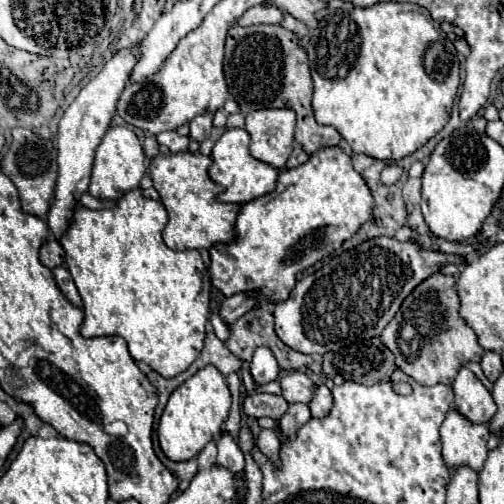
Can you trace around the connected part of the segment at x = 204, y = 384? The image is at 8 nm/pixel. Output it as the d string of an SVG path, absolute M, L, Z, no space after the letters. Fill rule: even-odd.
M213 365L199 369L169 397L169 403L161 415L157 429L161 451L171 461L189 461L197 457L197 453L221 431L221 425L229 415L229 407L231 407L231 393L225 383L225 377Z

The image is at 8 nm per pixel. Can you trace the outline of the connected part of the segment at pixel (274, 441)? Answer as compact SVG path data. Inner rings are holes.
M263 429L263 431L259 433L257 447L259 447L259 451L261 451L265 457L277 459L277 457L279 457L279 449L281 449L281 443L279 443L277 433L271 431L271 429Z

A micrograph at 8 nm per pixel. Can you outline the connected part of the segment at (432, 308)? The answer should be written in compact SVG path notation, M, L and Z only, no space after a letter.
M443 273L419 283L381 333L381 341L397 357L397 367L421 385L451 385L463 363L481 361L485 353L477 343L475 331L459 315L461 301L455 283L453 275Z

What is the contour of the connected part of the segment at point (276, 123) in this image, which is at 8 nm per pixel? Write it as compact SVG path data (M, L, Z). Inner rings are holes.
M259 109L247 115L245 129L251 135L251 155L283 169L293 151L293 109Z

